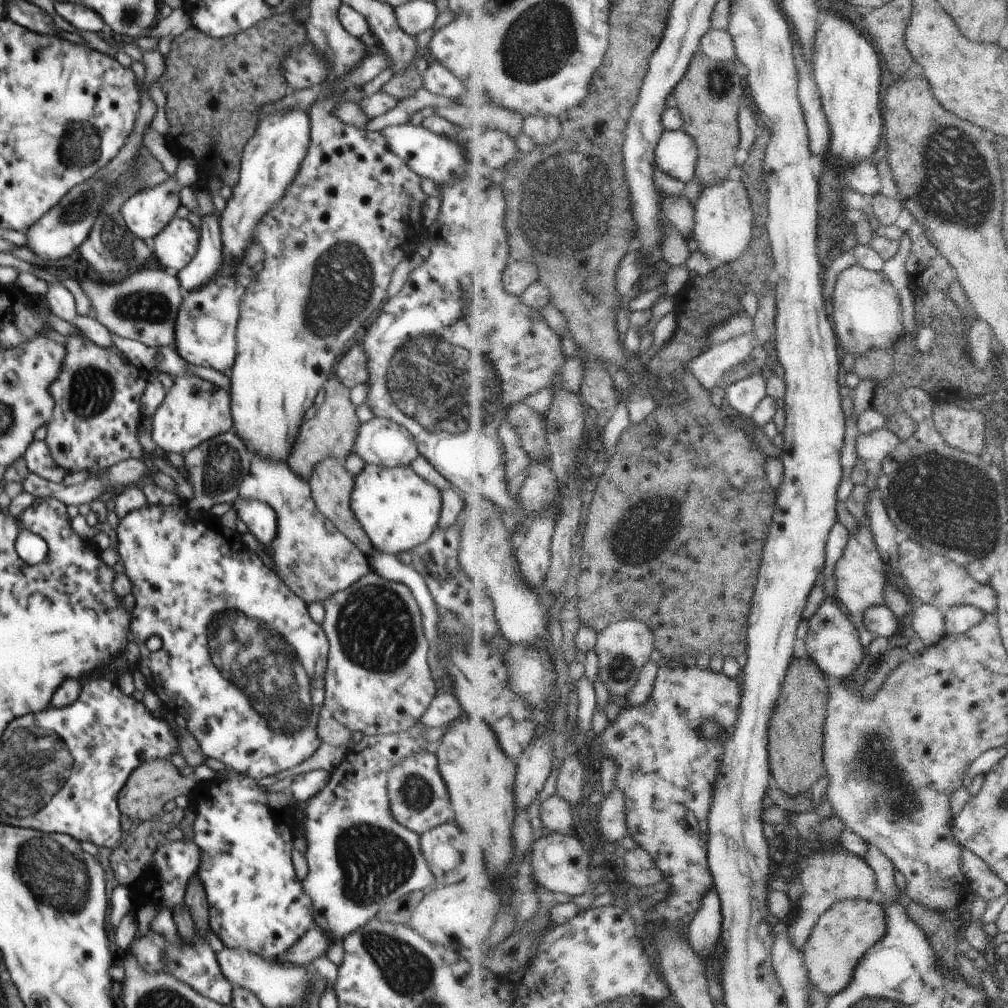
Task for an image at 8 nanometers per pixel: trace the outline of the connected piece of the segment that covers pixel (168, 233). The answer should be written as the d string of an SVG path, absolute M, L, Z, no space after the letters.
M174 217L150 246L162 267L180 272L194 258L200 237L189 219Z

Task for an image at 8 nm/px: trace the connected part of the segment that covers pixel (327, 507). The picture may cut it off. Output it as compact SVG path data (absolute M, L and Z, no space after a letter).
M326 457L321 460L312 471L308 482L318 510L324 516L327 516L336 525L336 528L344 536L347 536L366 556L370 556L373 544L351 509L351 492L354 488L355 477L346 470L345 459Z

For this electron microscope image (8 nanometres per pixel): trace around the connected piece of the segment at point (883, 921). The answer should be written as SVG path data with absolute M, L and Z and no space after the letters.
M844 899L820 918L802 950L816 988L833 997L852 984L866 954L889 932L889 914L885 907L882 902L868 899Z

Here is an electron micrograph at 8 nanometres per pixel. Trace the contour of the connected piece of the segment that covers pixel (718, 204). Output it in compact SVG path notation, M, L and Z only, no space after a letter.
M726 179L724 182L704 186L697 203L696 226L692 238L699 242L699 248L707 257L717 258L728 264L746 253L754 240L756 223L755 208L747 184L740 180Z

